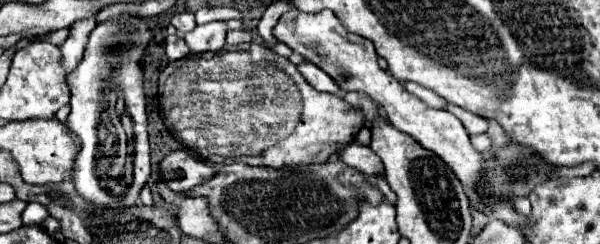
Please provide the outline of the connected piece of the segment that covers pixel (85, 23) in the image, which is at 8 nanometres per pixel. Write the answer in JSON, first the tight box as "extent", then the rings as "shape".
{"extent":[60,16,96,72],"shape":[[[90,16],[90,18],[74,22],[68,28],[70,34],[68,34],[66,42],[60,46],[60,50],[62,50],[62,64],[64,64],[66,72],[74,70],[78,66],[78,62],[82,60],[84,44],[88,42],[88,34],[92,32],[94,26],[96,26],[96,16]]]}

